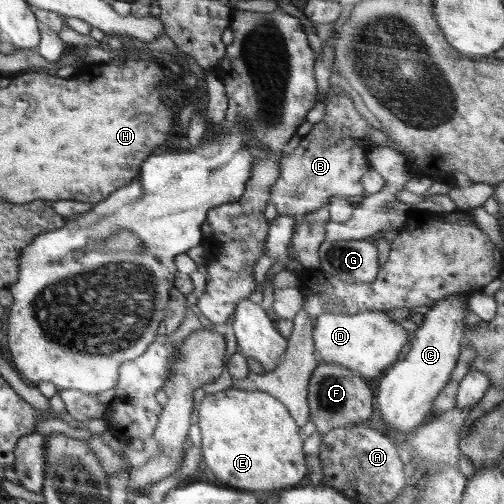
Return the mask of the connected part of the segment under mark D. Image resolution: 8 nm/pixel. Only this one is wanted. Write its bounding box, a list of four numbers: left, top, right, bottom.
[314,310,413,381]

